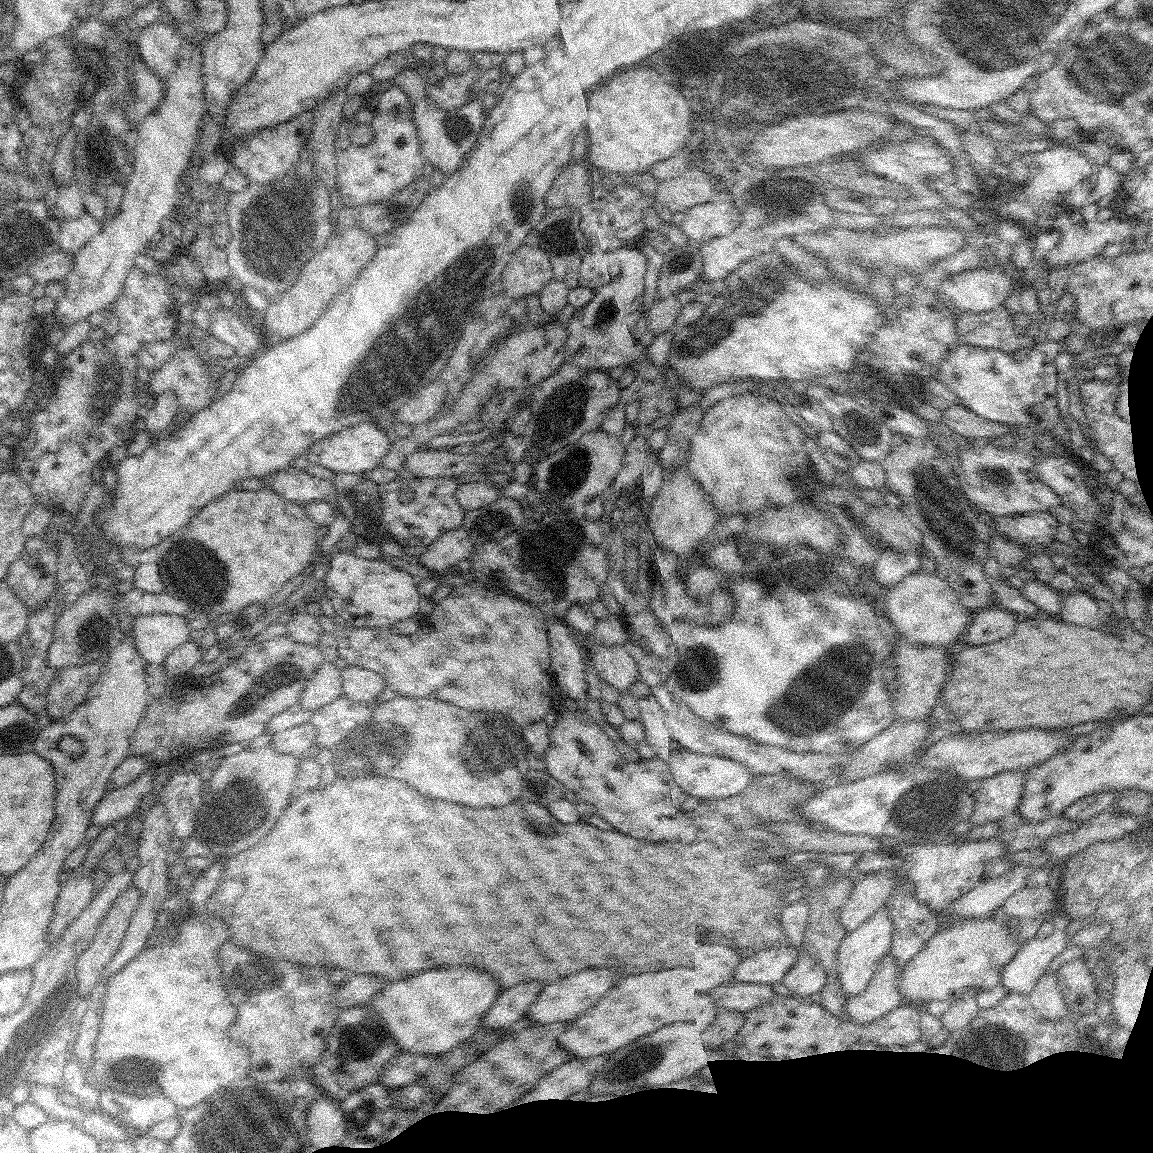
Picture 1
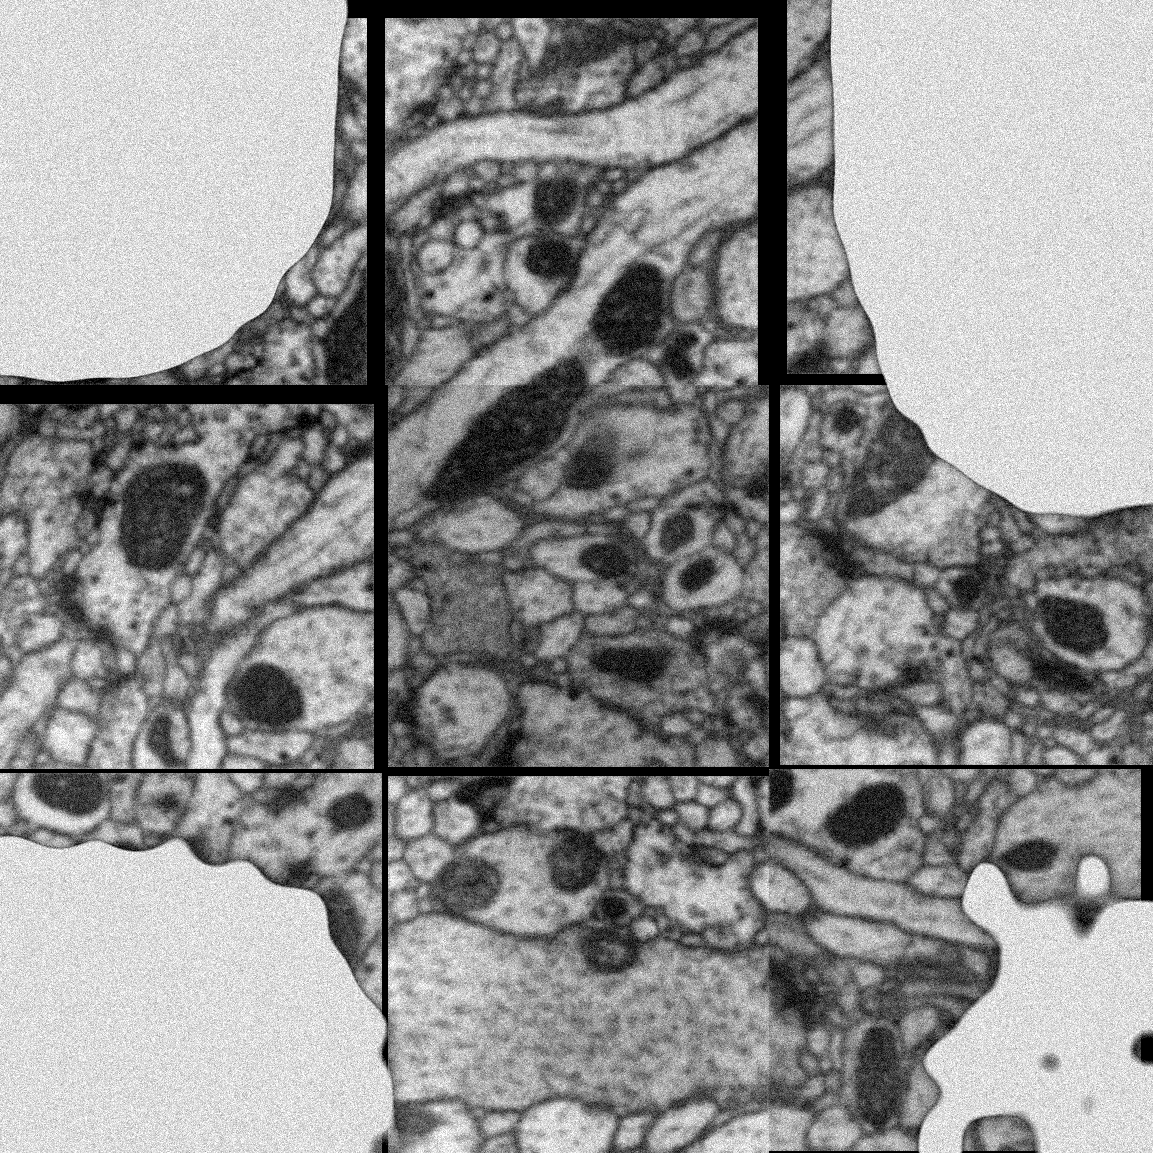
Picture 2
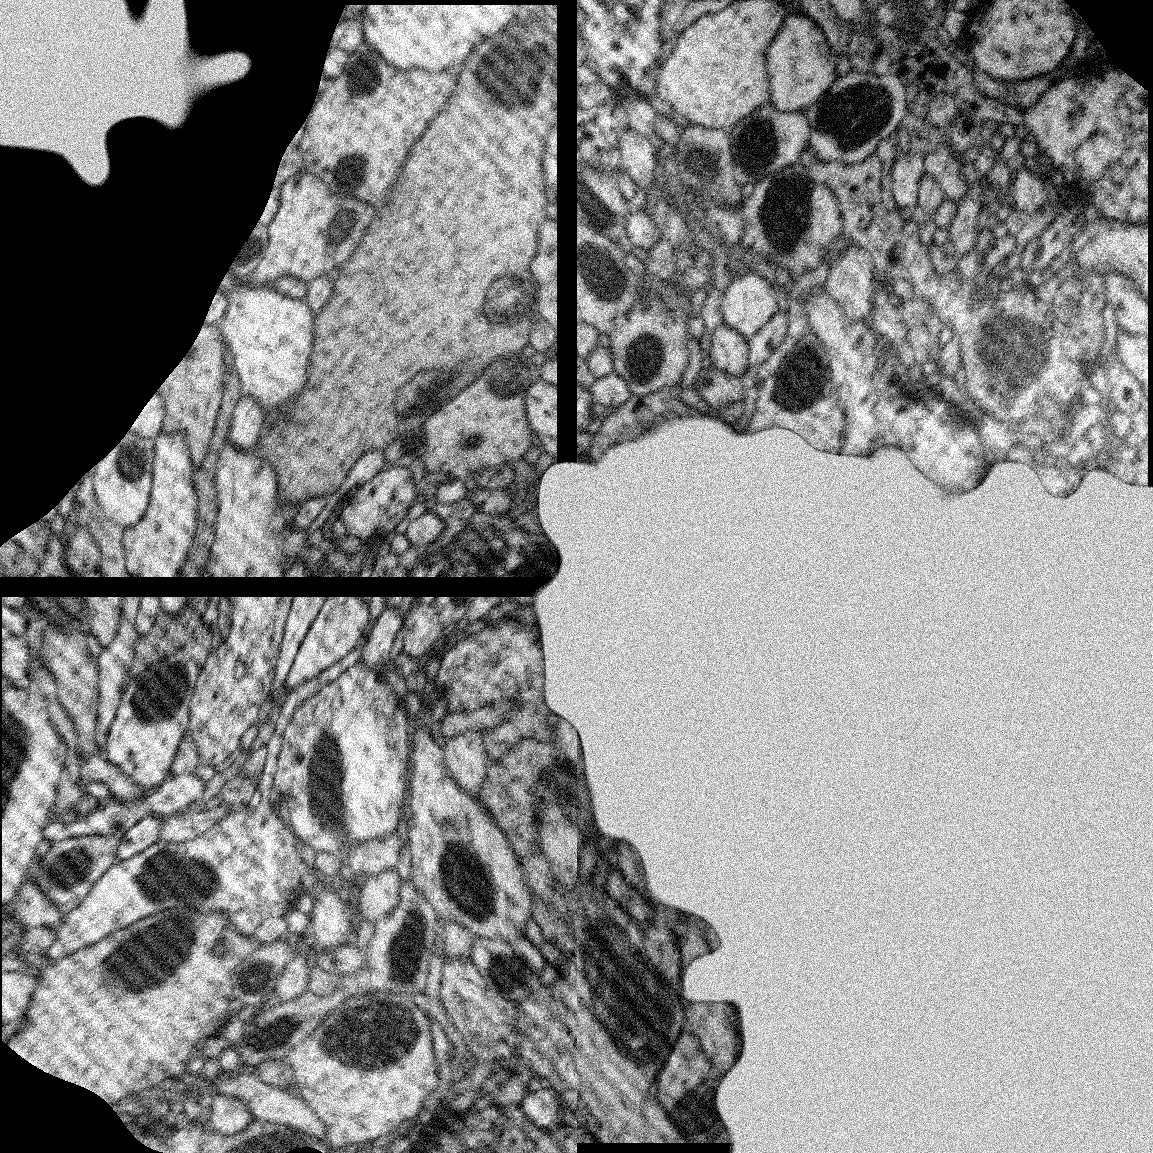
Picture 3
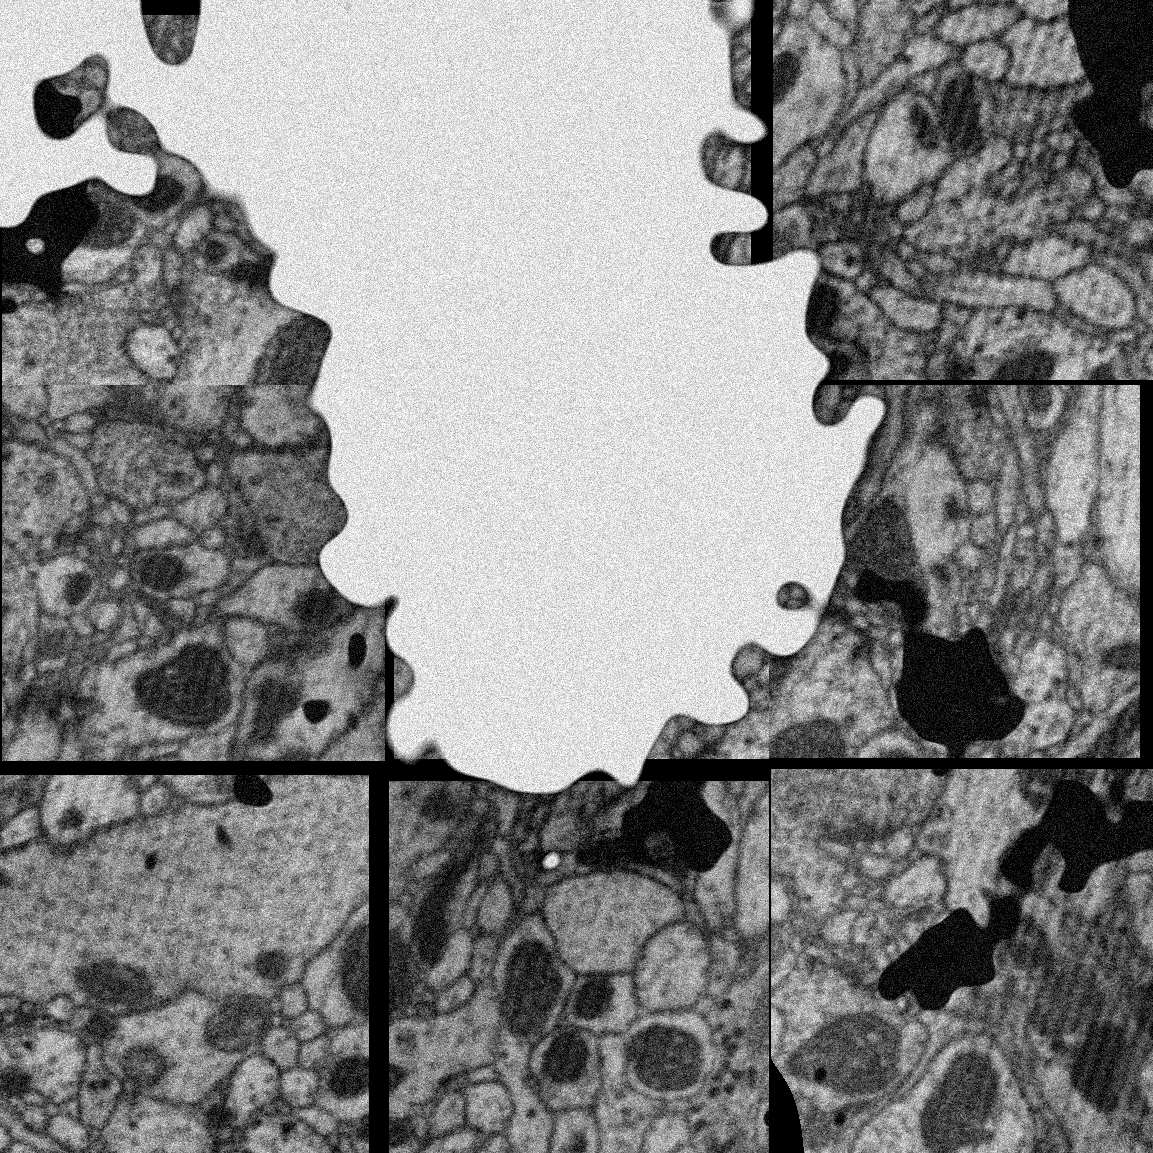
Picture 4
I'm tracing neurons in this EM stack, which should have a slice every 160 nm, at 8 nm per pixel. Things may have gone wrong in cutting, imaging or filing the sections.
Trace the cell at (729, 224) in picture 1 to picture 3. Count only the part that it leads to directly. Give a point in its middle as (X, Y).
(685, 1067)

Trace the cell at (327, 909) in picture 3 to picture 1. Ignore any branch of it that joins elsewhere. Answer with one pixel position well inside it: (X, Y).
(927, 611)

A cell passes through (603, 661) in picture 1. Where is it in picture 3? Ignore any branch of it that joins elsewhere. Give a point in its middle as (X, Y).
(420, 631)

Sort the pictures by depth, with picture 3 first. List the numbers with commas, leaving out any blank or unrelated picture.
3, 4, 2, 1

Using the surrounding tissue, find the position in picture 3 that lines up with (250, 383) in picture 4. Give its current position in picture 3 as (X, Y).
(606, 1029)

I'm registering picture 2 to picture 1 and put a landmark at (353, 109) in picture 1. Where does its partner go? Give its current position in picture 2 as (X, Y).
(428, 233)

